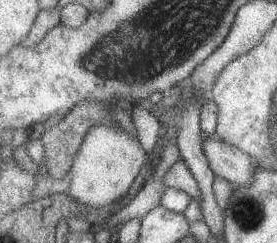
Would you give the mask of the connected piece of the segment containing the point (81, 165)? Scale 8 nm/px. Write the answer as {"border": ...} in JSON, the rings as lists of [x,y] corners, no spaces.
{"border":[[[98,123],[86,135],[85,141],[71,168],[72,182],[66,194],[92,208],[107,207],[128,192],[138,178],[142,166],[151,162],[141,140],[126,130]]]}

